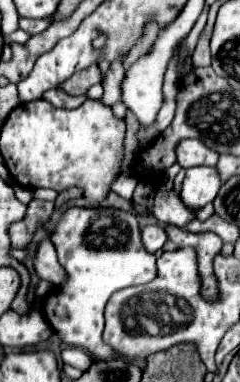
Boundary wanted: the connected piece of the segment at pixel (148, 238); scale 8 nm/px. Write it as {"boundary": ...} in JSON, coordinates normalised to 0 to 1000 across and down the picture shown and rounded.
{"boundary":[[[613,589],[596,594],[596,641],[613,647],[621,662],[646,662],[663,657],[696,631],[696,615],[679,605],[679,594],[663,589]]]}

